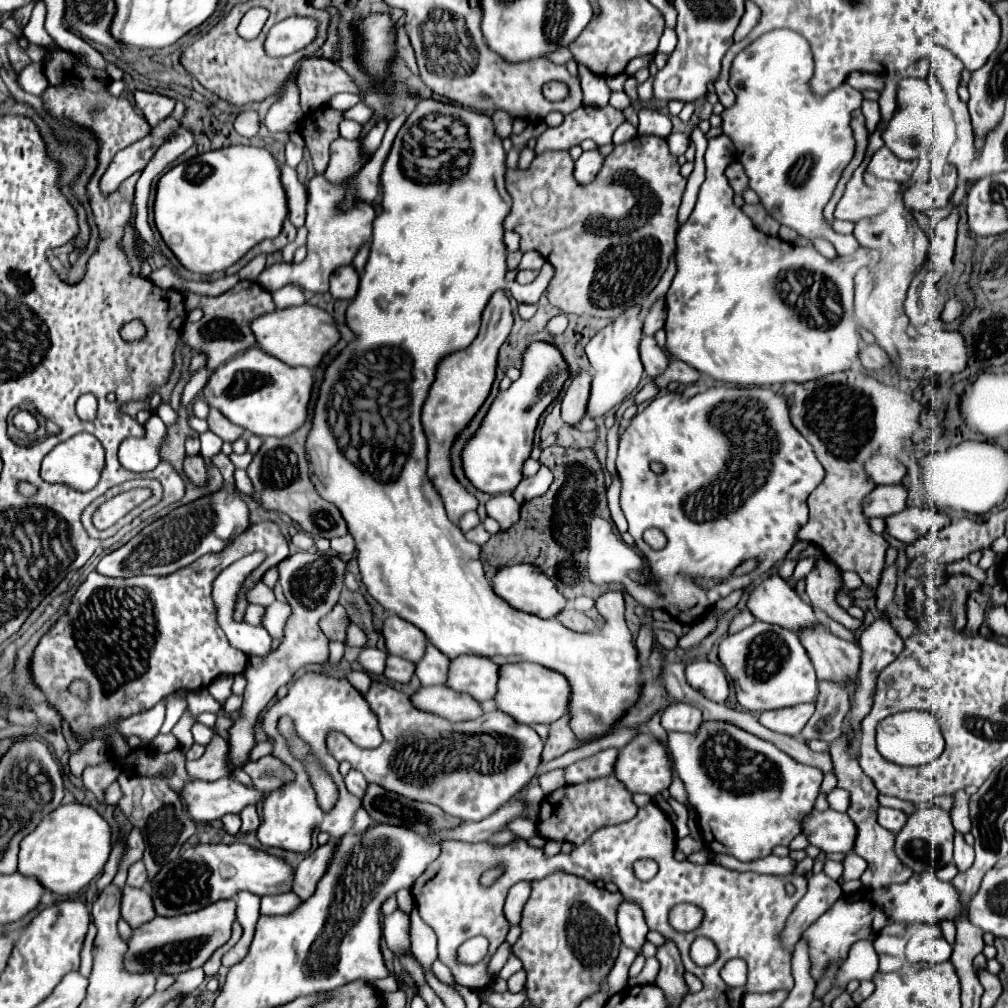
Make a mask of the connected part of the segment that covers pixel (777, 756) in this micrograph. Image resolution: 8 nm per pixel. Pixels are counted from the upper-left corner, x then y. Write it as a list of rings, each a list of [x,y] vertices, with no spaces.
[[[704,722],[696,734],[668,734],[668,746],[674,756],[674,766],[684,782],[690,808],[700,818],[704,846],[712,854],[730,854],[738,860],[756,860],[772,852],[774,846],[788,846],[800,834],[798,820],[814,808],[820,794],[824,772],[790,758],[772,742],[760,740],[726,722]]]

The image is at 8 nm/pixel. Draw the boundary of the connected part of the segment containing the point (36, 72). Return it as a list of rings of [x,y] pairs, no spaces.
[[[28,64],[28,66],[20,72],[18,82],[20,82],[20,86],[22,86],[26,92],[36,94],[36,96],[40,96],[40,94],[46,90],[46,86],[48,86],[48,80],[46,80],[46,76],[44,76],[42,64]]]

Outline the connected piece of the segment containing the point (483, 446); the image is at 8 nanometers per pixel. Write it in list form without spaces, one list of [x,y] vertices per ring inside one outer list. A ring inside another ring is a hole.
[[[534,342],[526,348],[520,378],[512,382],[508,390],[500,390],[496,394],[480,428],[462,450],[462,468],[474,488],[486,494],[514,492],[514,488],[522,480],[522,464],[528,460],[532,450],[538,418],[546,410],[546,406],[558,396],[566,378],[568,368],[556,346],[546,342]],[[546,382],[548,390],[544,390]]]

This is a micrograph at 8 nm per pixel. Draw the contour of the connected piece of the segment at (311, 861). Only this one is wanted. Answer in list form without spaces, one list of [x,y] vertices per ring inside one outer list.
[[[330,838],[324,846],[318,846],[314,852],[304,858],[294,876],[294,892],[302,898],[308,900],[312,892],[316,892],[316,884],[320,882],[320,876],[328,870],[328,860],[332,860],[332,848],[336,846],[336,838]]]

